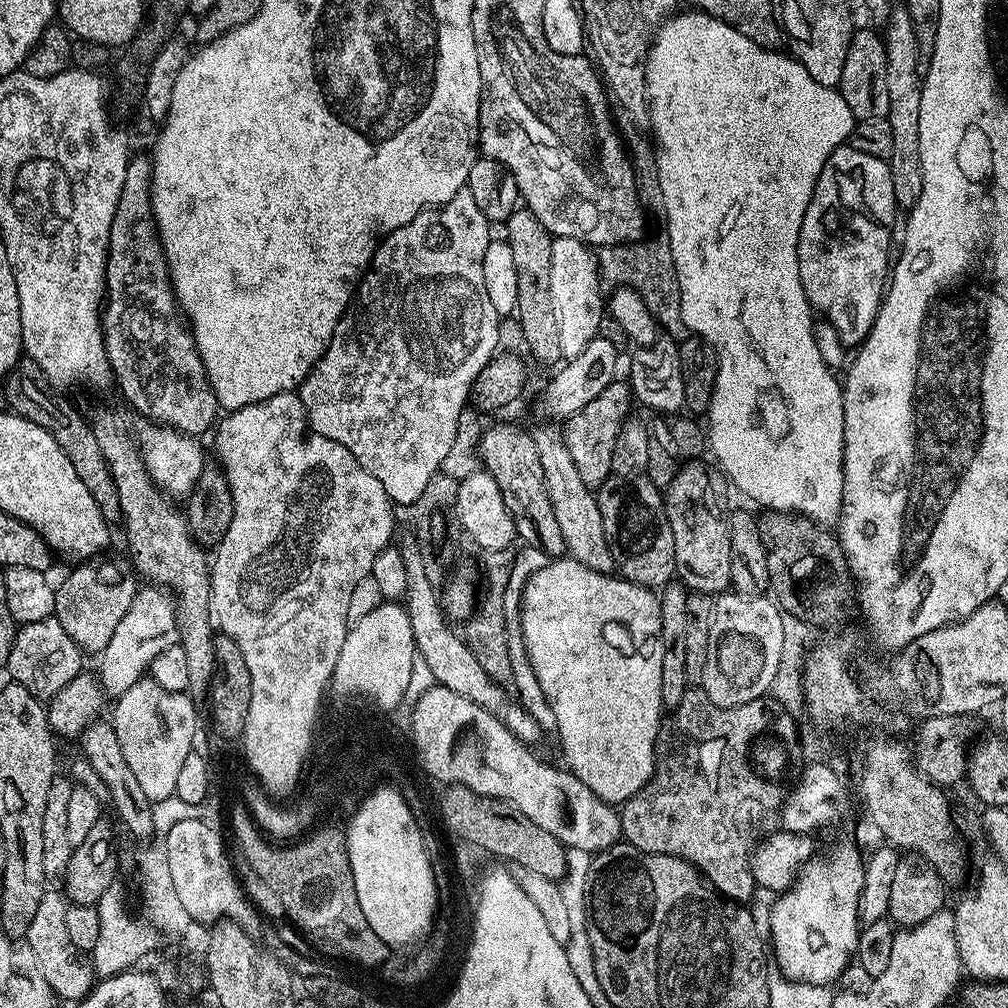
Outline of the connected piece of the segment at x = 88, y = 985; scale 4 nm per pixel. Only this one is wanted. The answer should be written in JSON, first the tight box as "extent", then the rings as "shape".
{"extent":[26,891,94,1002],"shape":[[[49,891],[42,902],[38,902],[38,910],[34,914],[34,922],[30,922],[26,942],[30,950],[34,950],[34,958],[38,958],[38,966],[42,966],[42,974],[46,974],[46,982],[50,982],[57,997],[61,1001],[79,1002],[94,987],[94,971],[91,963],[70,942],[65,923],[66,900],[59,891],[56,892]]]}

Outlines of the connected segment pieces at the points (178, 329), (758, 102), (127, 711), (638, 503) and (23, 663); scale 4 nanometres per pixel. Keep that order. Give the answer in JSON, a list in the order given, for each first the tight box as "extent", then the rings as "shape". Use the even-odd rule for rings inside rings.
[{"extent":[102,158,218,438],"shape":[[[136,158],[129,159],[128,170],[129,173],[135,174],[134,183],[129,182],[122,186],[122,194],[118,198],[118,210],[114,210],[114,222],[112,223],[113,233],[118,234],[124,239],[124,245],[121,246],[120,252],[121,256],[113,255],[108,261],[108,265],[104,267],[104,291],[106,293],[104,297],[104,302],[102,305],[102,323],[104,326],[104,349],[108,355],[108,361],[112,367],[112,375],[114,377],[115,387],[120,387],[120,392],[122,395],[128,399],[128,404],[136,412],[141,412],[145,416],[145,421],[155,422],[166,428],[175,428],[177,432],[183,432],[185,436],[191,436],[193,438],[200,438],[200,435],[204,431],[211,429],[213,425],[217,423],[218,415],[218,405],[216,403],[216,395],[214,390],[210,386],[208,381],[208,375],[204,369],[204,363],[202,358],[198,354],[198,346],[194,342],[192,337],[192,329],[184,315],[180,311],[180,305],[176,303],[176,295],[172,289],[172,276],[168,272],[168,259],[164,253],[164,247],[160,241],[160,236],[156,232],[156,220],[152,216],[152,177],[147,171],[145,171],[146,164]]]},{"extent":[644,10,857,526],"shape":[[[699,10],[691,11],[684,13],[681,11],[661,24],[660,30],[656,34],[656,39],[652,41],[652,47],[648,50],[648,62],[644,66],[644,81],[648,83],[650,129],[652,128],[652,136],[656,139],[656,180],[660,183],[661,194],[664,195],[664,220],[668,223],[666,238],[670,242],[670,250],[674,254],[674,270],[676,271],[678,286],[680,287],[682,318],[686,322],[689,333],[699,336],[700,339],[710,345],[716,351],[716,359],[720,361],[718,374],[714,382],[714,394],[706,413],[706,419],[708,419],[708,424],[706,423],[706,440],[710,448],[712,444],[712,452],[716,455],[717,460],[715,460],[715,463],[718,465],[718,468],[718,463],[720,463],[720,468],[728,475],[729,482],[742,495],[749,496],[756,504],[761,504],[761,509],[797,512],[800,516],[807,516],[808,519],[815,520],[818,524],[828,526],[831,525],[831,520],[833,523],[839,517],[840,507],[842,506],[842,490],[844,489],[844,390],[838,376],[836,380],[835,374],[828,369],[828,364],[824,361],[824,352],[820,349],[819,342],[816,341],[816,328],[812,325],[814,309],[812,303],[806,298],[806,290],[802,290],[802,278],[798,274],[798,238],[802,230],[802,218],[806,218],[806,206],[810,206],[810,198],[814,194],[814,186],[818,182],[818,174],[822,174],[822,166],[826,166],[832,151],[841,147],[851,137],[852,128],[856,124],[857,118],[850,110],[850,106],[846,106],[846,98],[842,98],[839,90],[827,88],[818,82],[814,82],[814,78],[810,78],[808,71],[799,64],[795,56],[791,54],[783,56],[783,51],[760,48],[754,42],[750,42],[750,38],[738,34],[738,30],[734,30],[730,25],[722,23],[718,18],[707,16],[706,13]]]},{"extent":[110,678,197,802],"shape":[[[145,678],[134,682],[113,704],[116,705],[112,708],[110,723],[114,734],[118,734],[122,755],[134,779],[142,786],[146,798],[153,802],[173,799],[178,774],[196,744],[197,705],[191,695],[162,690],[158,682]]]},{"extent":[598,475,676,590],"shape":[[[647,475],[609,478],[598,489],[602,526],[606,530],[616,568],[623,579],[653,590],[673,583],[676,576],[674,534],[664,512],[664,496]]]},{"extent":[6,618,82,698],"shape":[[[54,618],[43,620],[42,622],[30,622],[23,625],[17,631],[14,638],[14,650],[10,650],[10,658],[6,665],[6,671],[9,672],[11,679],[17,684],[26,686],[30,694],[41,698],[50,698],[70,682],[82,671],[82,653],[70,634],[62,630],[62,622]]]}]

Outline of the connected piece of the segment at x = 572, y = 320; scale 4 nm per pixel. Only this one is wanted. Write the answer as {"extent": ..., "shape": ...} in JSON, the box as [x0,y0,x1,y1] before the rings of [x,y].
{"extent":[550,236,606,357],"shape":[[[557,236],[550,246],[550,298],[554,298],[554,315],[558,317],[558,339],[562,357],[582,354],[595,336],[601,335],[600,319],[606,316],[606,300],[600,297],[602,277],[593,249],[574,238]]]}

